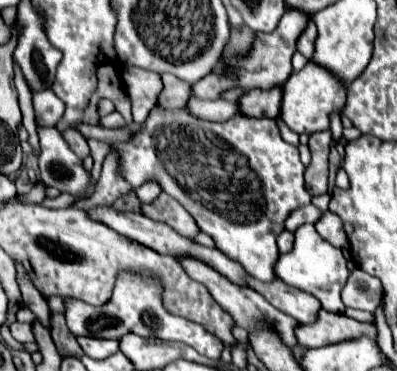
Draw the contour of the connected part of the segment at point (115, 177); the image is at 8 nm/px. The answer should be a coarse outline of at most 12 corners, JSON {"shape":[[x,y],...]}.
{"shape":[[117,150],[107,154],[95,194],[79,210],[112,206],[134,192],[121,176]]}

